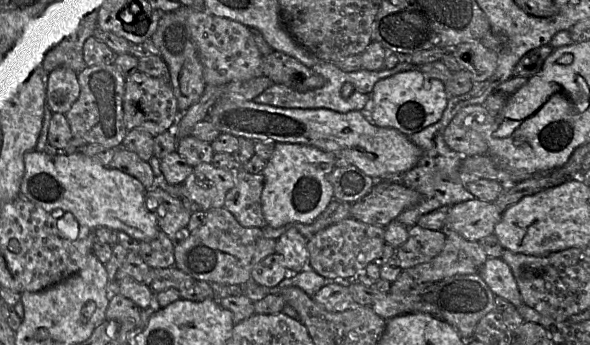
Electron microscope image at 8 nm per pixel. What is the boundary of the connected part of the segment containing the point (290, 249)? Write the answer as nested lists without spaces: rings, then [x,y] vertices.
[[[289,228],[276,240],[275,252],[281,255],[287,269],[301,272],[309,267],[308,239],[295,228]]]

